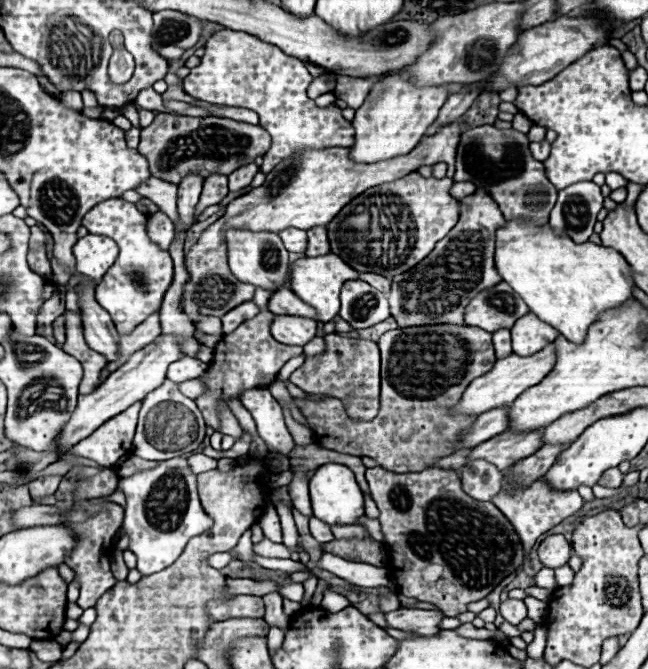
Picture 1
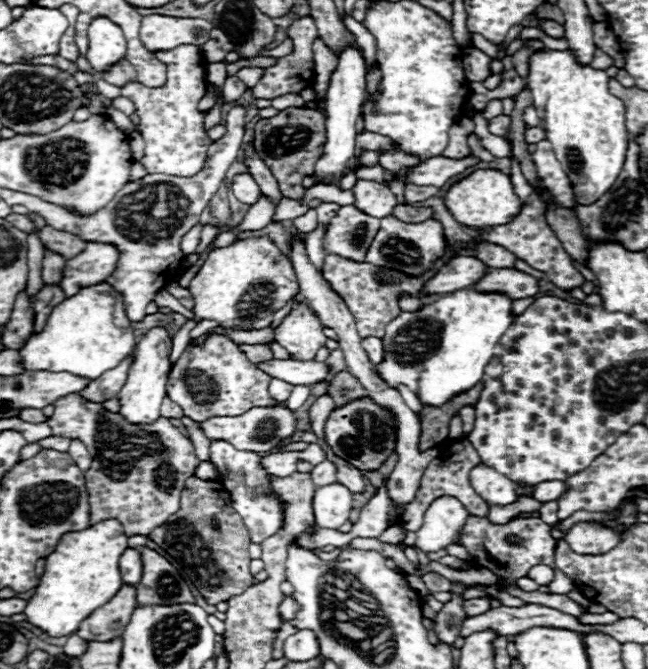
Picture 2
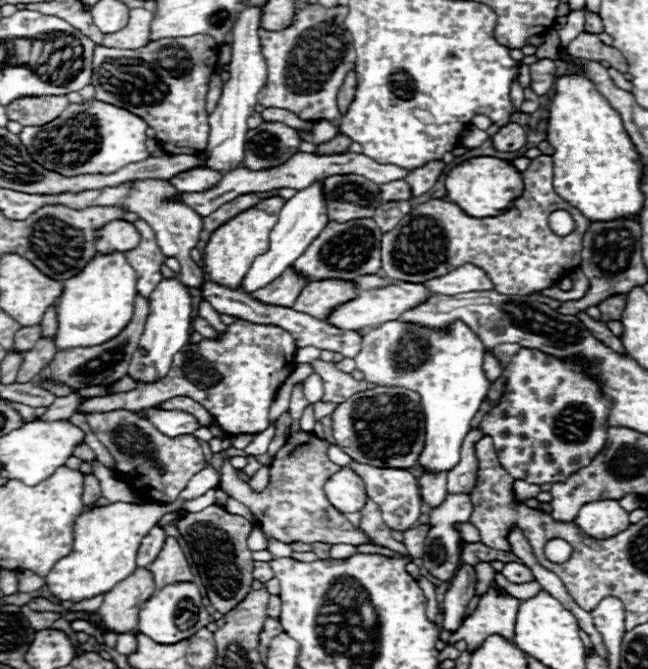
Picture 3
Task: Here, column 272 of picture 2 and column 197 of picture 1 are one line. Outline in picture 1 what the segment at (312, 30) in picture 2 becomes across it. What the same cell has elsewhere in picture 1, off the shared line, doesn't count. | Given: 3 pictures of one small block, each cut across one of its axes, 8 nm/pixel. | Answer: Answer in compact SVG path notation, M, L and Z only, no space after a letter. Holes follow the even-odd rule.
M228 28L214 32L206 40L204 50L206 54L200 58L200 64L184 78L184 86L188 86L188 94L198 100L238 102L238 108L248 108L260 114L260 126L272 138L260 172L268 174L298 146L328 148L354 144L352 122L342 116L342 110L336 104L318 108L314 100L308 98L306 90L314 78L302 60L284 54L274 44L262 42L256 36Z

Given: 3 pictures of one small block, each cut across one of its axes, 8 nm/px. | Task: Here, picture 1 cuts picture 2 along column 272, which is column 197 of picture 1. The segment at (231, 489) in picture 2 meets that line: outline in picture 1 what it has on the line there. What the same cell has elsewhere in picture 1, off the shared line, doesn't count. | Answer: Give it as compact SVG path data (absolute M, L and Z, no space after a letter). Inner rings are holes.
M186 458L164 460L154 470L120 478L118 484L126 494L124 528L130 536L130 550L136 554L138 570L142 574L154 574L170 566L170 560L176 560L184 552L192 536L210 528L210 518L198 500L196 476L190 472Z

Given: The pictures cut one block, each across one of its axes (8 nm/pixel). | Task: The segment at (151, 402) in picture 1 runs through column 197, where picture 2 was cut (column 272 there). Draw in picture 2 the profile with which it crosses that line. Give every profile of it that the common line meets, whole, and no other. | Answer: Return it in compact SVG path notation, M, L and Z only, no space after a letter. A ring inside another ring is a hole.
M280 402L272 408L252 408L250 412L242 416L214 416L200 424L206 438L210 440L226 440L238 450L250 450L250 452L270 452L280 446L286 438L290 438L296 432L296 414Z

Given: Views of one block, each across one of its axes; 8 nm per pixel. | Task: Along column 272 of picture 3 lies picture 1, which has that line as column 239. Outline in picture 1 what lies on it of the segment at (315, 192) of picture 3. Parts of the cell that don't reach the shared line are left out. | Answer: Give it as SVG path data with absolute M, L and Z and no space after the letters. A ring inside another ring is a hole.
M230 228L226 232L228 240L228 262L232 274L246 284L268 288L270 292L284 286L288 274L288 250L284 248L282 240L274 232L248 232L246 228Z

